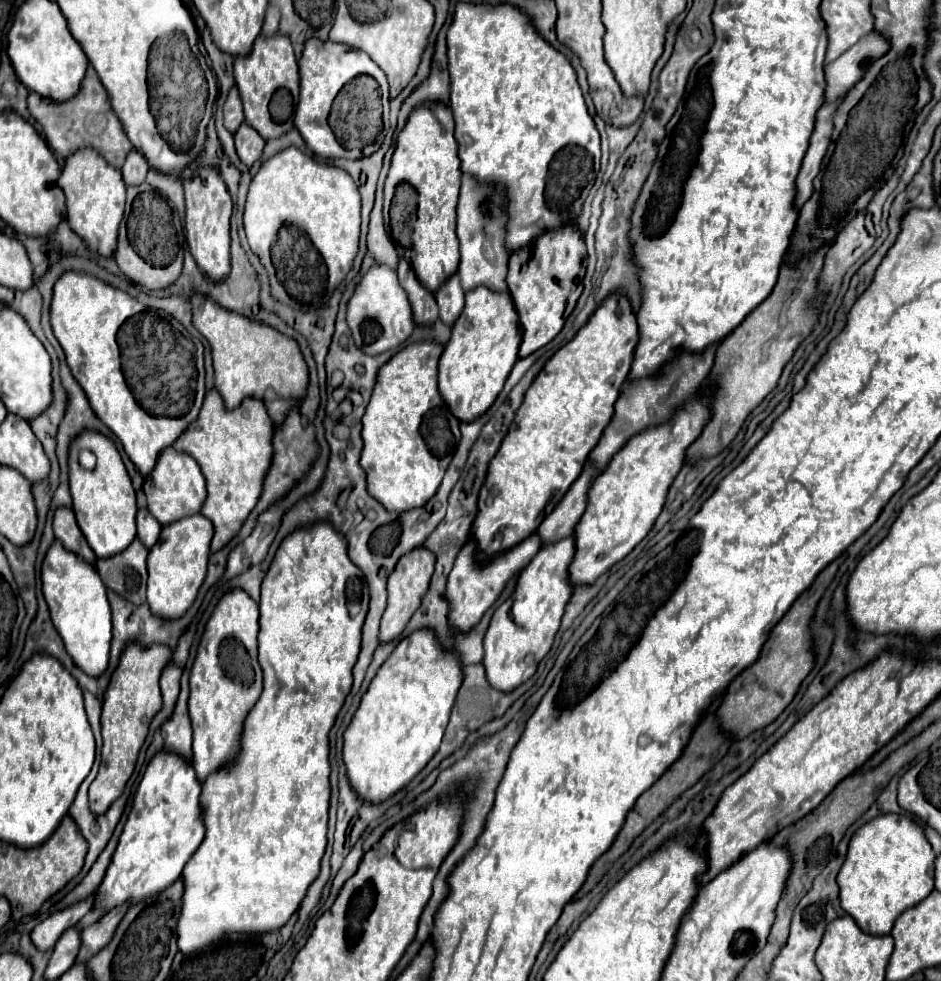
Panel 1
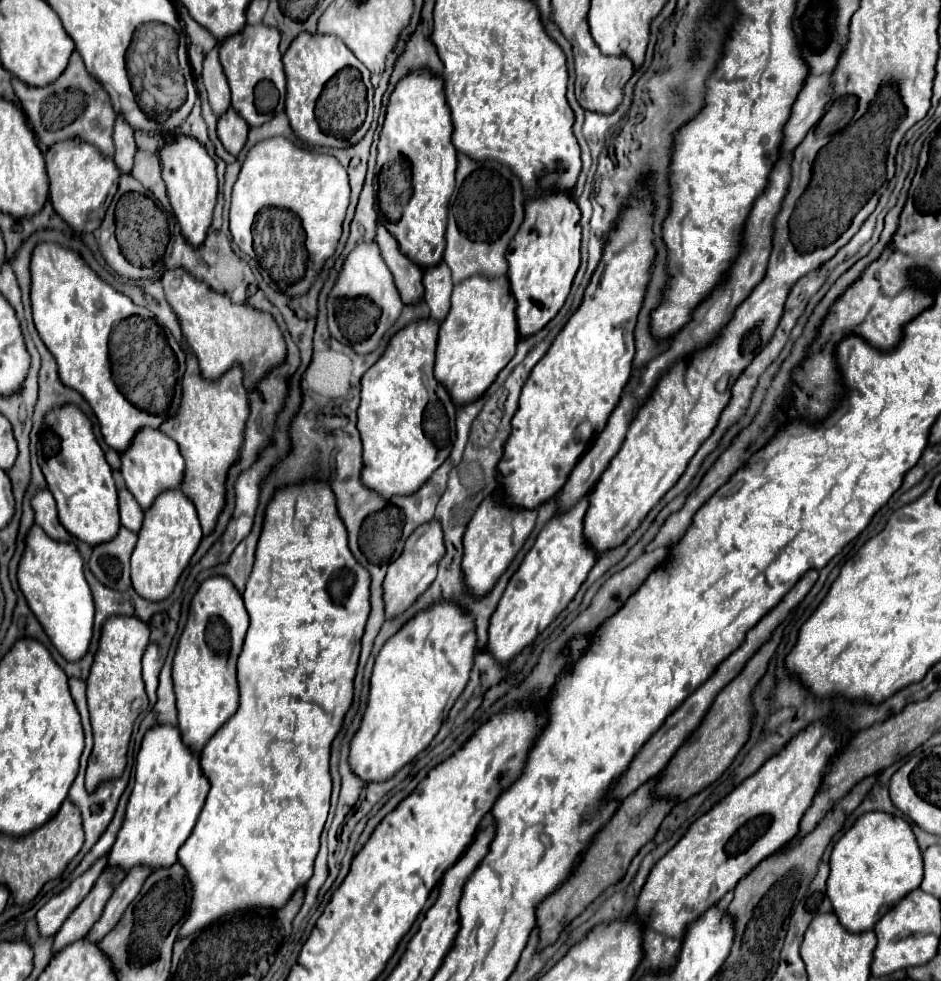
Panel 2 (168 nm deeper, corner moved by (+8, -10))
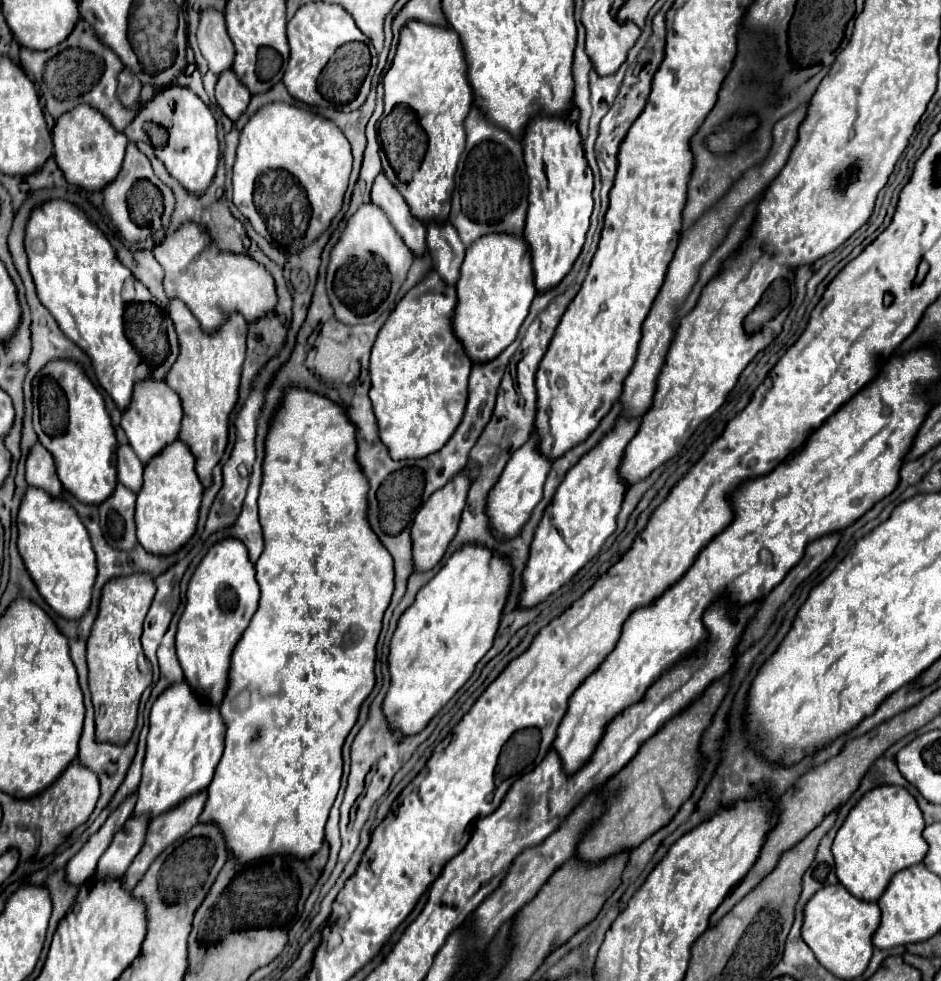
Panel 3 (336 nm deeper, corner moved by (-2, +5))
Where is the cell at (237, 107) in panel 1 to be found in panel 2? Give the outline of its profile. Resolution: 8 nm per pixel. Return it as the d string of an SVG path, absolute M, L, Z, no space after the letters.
M216 47L204 55L202 79L204 79L204 87L208 91L210 107L214 109L214 113L218 117L230 107L230 91L228 91L228 81L226 81L226 75L222 71Z

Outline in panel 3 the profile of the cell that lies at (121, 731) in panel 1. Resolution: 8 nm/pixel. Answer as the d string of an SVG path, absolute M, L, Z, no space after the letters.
M148 574L128 576L128 578L114 578L104 586L102 598L100 598L100 612L92 628L92 636L88 638L88 682L92 690L92 702L96 710L96 736L98 740L110 740L110 744L126 744L130 740L134 728L136 728L136 716L140 706L142 692L152 684L152 666L148 658L144 656L140 636L142 636L142 624L150 610L152 598L154 598L156 586L154 580Z

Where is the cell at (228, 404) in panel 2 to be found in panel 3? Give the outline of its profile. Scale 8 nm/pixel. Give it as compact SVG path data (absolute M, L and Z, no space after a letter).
M170 300L170 318L174 320L180 338L180 356L172 366L166 382L180 396L184 418L180 440L196 458L196 472L204 488L212 486L212 468L220 462L228 446L230 414L238 402L242 364L246 358L246 320L232 314L230 320L216 334L204 334L192 312L180 302Z

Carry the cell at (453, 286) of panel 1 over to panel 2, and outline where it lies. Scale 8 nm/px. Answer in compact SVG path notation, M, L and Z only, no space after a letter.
M440 261L438 265L424 269L424 299L430 307L430 317L442 321L450 309L452 295L452 277L448 265Z

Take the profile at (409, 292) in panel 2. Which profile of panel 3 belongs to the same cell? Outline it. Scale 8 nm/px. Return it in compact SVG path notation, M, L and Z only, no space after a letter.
M380 174L372 186L372 202L386 212L390 224L402 236L404 244L416 258L420 258L426 252L426 226L410 214L406 200L398 194L398 190L388 182L384 174Z

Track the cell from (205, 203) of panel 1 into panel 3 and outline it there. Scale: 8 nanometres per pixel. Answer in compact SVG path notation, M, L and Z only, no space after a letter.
M170 86L154 96L142 110L136 112L136 118L126 130L128 140L136 142L136 130L142 130L146 122L154 122L168 132L168 144L156 150L156 156L164 162L168 172L194 196L202 196L206 188L212 184L218 160L220 160L220 142L216 136L216 120L210 108L188 88Z

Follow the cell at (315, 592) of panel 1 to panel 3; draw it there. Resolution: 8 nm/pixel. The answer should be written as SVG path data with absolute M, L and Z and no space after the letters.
M290 388L280 410L276 412L268 438L266 438L266 458L264 458L264 476L258 498L260 508L260 524L264 530L264 552L256 562L256 580L260 584L260 606L250 626L242 634L240 642L234 648L230 662L230 684L226 690L226 698L222 702L220 714L226 724L224 732L224 754L216 768L214 780L208 786L208 800L204 804L204 812L200 814L200 824L206 820L214 820L222 832L226 832L226 848L238 860L262 860L274 856L282 856L282 852L290 852L290 856L298 856L298 860L308 860L318 852L324 842L324 826L328 820L328 812L336 800L340 778L342 778L342 744L352 730L360 704L374 688L374 660L376 660L376 642L382 628L384 610L390 604L390 596L394 592L394 564L386 548L378 542L378 536L372 532L366 520L366 494L368 480L362 476L360 466L356 464L356 436L354 424L348 420L346 412L336 406L332 400L318 396L308 390Z

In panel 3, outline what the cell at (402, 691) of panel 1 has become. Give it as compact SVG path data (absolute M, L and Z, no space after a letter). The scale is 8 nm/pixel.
M464 546L444 568L416 594L414 610L406 610L390 640L388 670L390 688L382 712L394 732L418 734L468 682L476 664L492 648L500 614L512 580L512 568L486 548Z

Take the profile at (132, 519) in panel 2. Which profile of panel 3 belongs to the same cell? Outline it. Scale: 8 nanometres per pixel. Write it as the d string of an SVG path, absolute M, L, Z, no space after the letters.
M120 446L118 448L118 480L126 488L132 488L136 494L140 492L144 484L142 474L144 474L144 466L138 460L138 456L134 454L134 450L130 446Z

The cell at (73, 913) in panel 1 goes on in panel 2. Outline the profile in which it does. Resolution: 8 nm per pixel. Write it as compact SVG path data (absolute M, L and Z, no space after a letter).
M102 855L100 859L96 859L88 871L84 871L78 879L74 879L64 891L50 897L48 903L36 913L38 927L44 937L54 935L62 927L64 919L68 919L68 915L74 911L76 903L80 903L80 899L84 899L84 895L88 895L88 891L92 889L92 883L96 883L100 869L104 869L106 863L108 863L108 855Z

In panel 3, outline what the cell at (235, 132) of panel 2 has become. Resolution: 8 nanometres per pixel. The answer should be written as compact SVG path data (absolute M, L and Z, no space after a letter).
M226 70L216 84L216 100L220 104L220 108L224 110L224 114L236 122L248 108L252 94L248 92L248 88L236 78L236 74L232 70Z

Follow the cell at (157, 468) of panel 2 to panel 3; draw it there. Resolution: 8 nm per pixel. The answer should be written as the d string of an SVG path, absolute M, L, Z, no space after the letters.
M146 380L146 384L140 382L134 388L134 400L130 408L122 414L122 428L142 464L148 464L166 446L170 446L180 438L180 428L182 428L180 422L182 422L180 398L168 388L166 382L156 382L156 380Z

